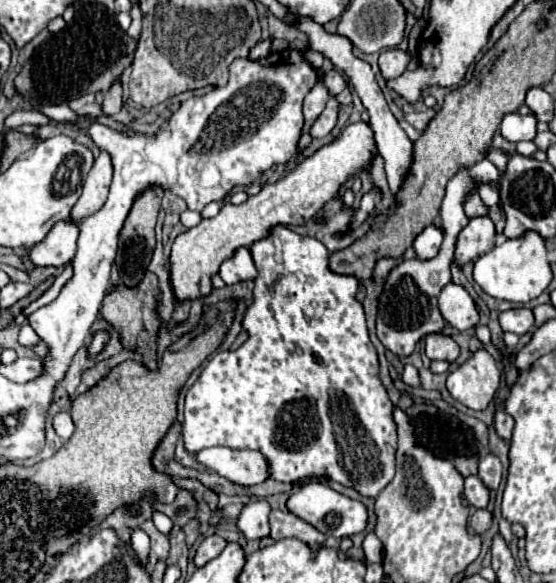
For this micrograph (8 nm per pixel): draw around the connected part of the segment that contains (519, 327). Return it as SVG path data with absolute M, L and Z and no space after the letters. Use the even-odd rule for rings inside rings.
M512 308L506 312L500 312L500 326L506 332L514 334L526 334L532 330L534 316L530 308Z

